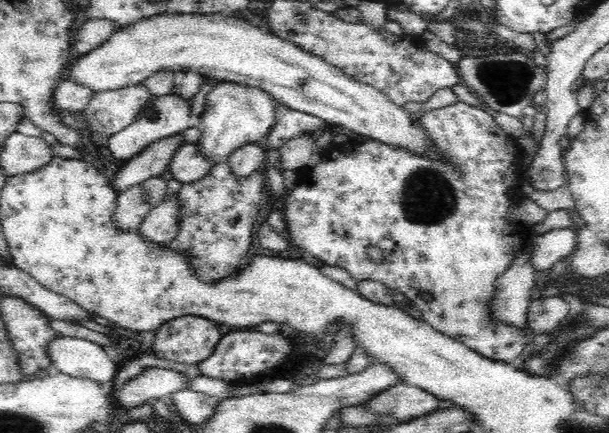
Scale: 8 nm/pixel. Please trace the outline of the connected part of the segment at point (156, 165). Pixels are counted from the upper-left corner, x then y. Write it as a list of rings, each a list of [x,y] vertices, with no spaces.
[[[180,134],[160,139],[144,148],[138,155],[125,161],[122,169],[114,176],[112,187],[117,192],[126,191],[130,186],[141,185],[155,176],[162,176],[172,163],[172,157],[185,141]]]

